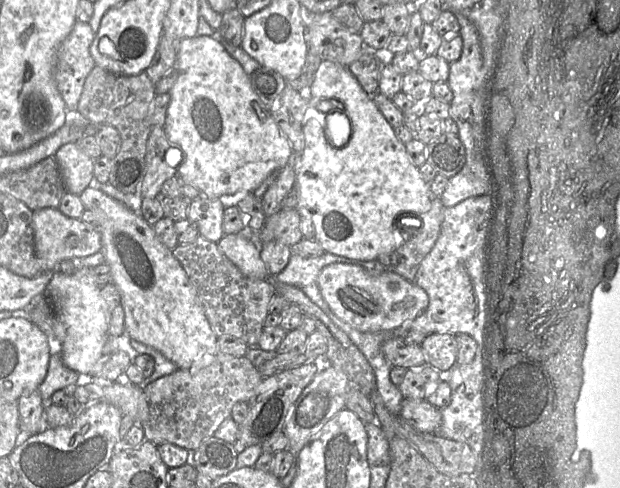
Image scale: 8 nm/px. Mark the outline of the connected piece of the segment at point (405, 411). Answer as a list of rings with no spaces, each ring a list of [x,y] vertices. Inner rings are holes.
[[[403,399],[400,418],[422,433],[434,434],[441,424],[440,410],[427,400]]]

